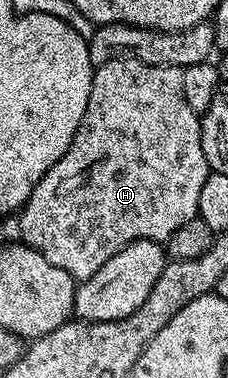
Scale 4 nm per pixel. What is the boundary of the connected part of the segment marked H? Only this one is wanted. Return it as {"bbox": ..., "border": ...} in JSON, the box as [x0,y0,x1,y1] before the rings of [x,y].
{"bbox":[17,57,212,282],"border":[[[117,57],[108,63],[97,66],[92,79],[92,91],[88,95],[88,107],[84,107],[84,119],[80,119],[80,127],[61,159],[49,169],[36,183],[32,195],[27,199],[17,218],[18,225],[22,228],[21,240],[31,245],[48,263],[60,267],[60,271],[68,271],[68,275],[74,277],[75,282],[86,281],[112,255],[116,255],[125,245],[134,241],[157,241],[164,243],[176,231],[176,227],[184,227],[192,218],[198,216],[198,204],[200,203],[200,190],[204,188],[204,179],[212,172],[209,163],[204,159],[204,147],[202,146],[202,123],[199,114],[188,107],[188,99],[184,99],[184,79],[182,69],[177,65],[149,65],[139,61],[137,57]]]}

